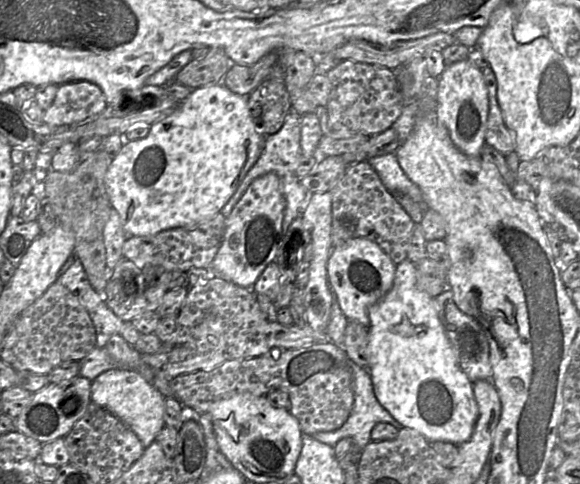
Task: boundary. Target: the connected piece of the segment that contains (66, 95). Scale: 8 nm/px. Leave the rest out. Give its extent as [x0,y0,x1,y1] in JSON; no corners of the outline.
[43,81,107,126]

